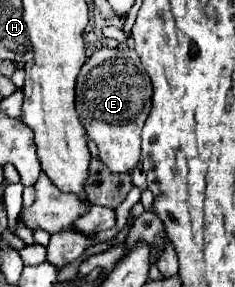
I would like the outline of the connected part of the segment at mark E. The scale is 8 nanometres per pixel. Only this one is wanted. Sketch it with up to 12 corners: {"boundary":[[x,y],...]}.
{"boundary":[[134,47],[80,69],[76,111],[102,163],[130,173],[152,83]]}

